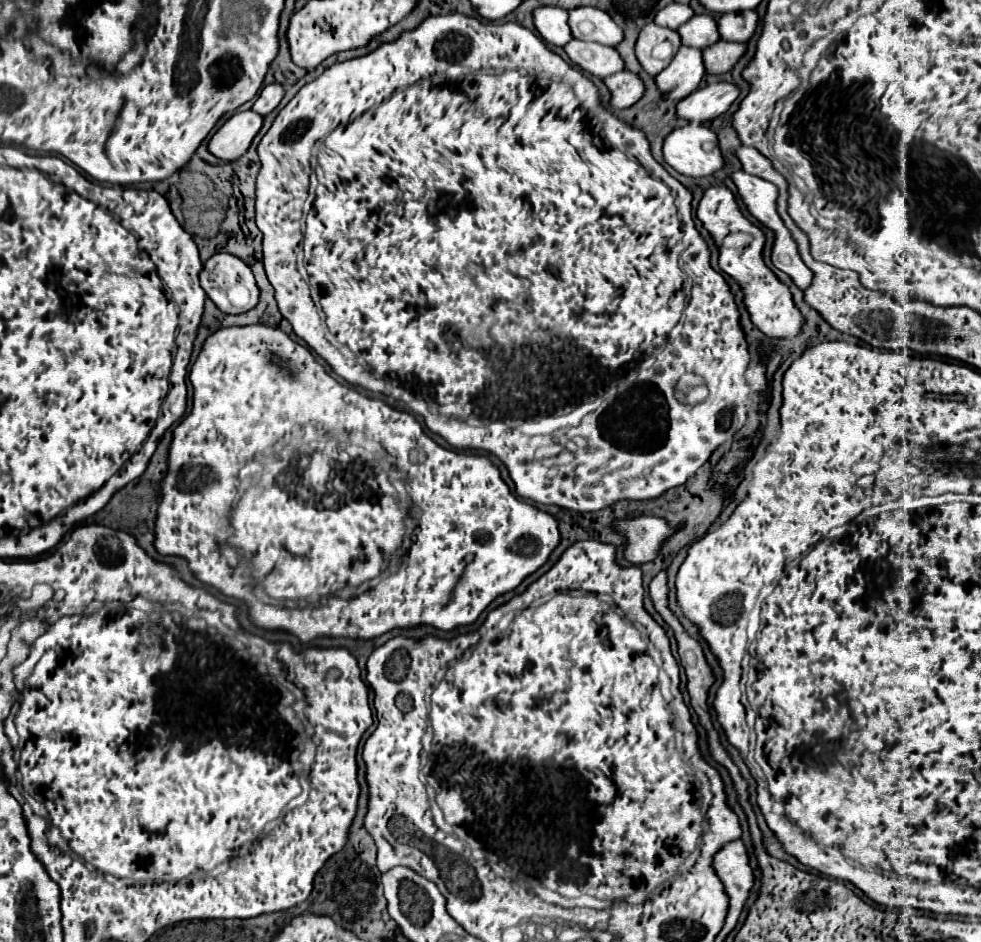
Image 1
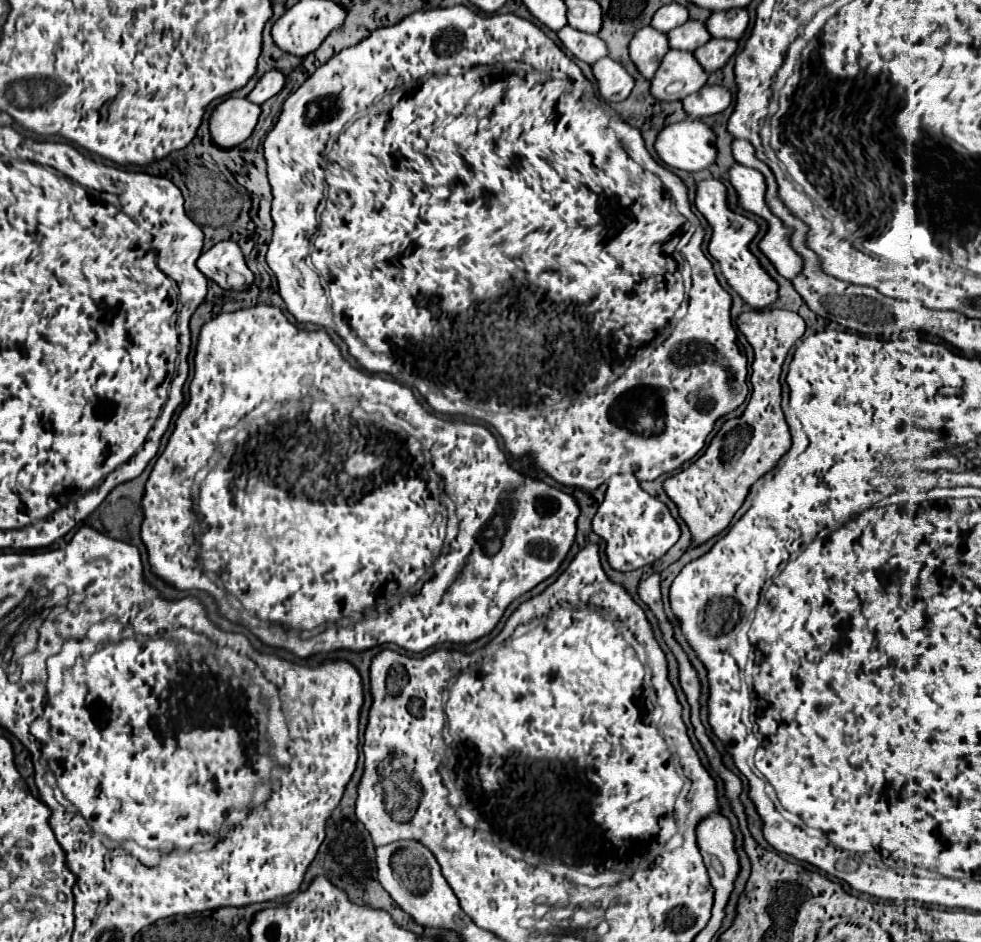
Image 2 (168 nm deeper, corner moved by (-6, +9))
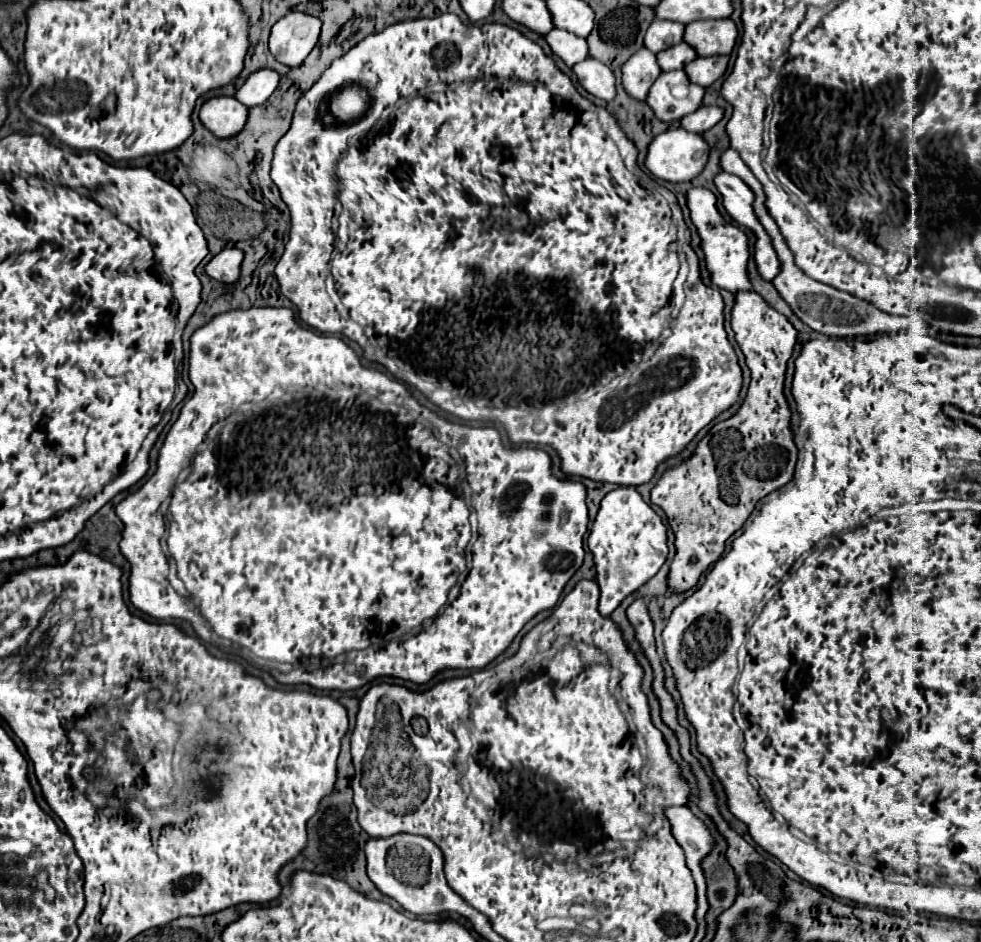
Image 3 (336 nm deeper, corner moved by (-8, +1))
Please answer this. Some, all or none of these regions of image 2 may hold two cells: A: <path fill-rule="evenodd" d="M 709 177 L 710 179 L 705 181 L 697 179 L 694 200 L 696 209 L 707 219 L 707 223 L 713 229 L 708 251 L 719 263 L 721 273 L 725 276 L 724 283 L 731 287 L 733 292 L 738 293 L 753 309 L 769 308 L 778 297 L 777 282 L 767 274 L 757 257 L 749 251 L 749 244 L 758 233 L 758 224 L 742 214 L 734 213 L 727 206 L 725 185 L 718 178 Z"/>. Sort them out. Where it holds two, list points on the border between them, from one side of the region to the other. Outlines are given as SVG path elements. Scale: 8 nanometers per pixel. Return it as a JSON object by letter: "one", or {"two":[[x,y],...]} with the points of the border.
{"A":"one"}

